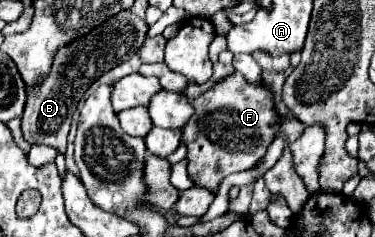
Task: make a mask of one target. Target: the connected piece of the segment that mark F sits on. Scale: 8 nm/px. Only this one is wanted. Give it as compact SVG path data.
M240 73L218 81L200 97L192 99L194 115L182 127L182 143L188 147L186 161L194 187L218 191L224 177L236 171L254 169L280 131L280 117L274 107L274 93L264 83L248 83Z

